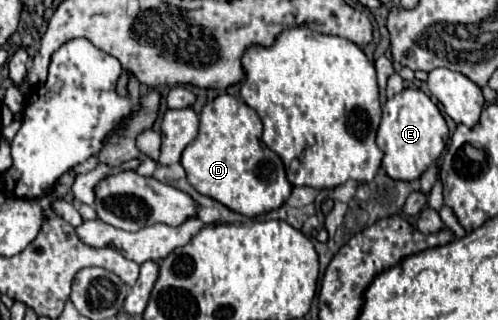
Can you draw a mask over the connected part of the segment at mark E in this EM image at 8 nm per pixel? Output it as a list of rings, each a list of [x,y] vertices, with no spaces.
[[[404,89],[390,97],[382,107],[382,121],[378,127],[376,143],[384,151],[382,169],[400,181],[414,181],[440,157],[448,141],[448,127],[440,109],[420,89]]]

